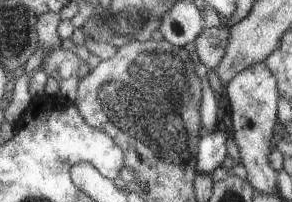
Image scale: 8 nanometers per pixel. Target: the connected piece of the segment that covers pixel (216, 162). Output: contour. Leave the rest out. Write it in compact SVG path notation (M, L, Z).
M218 125L213 133L202 137L199 144L199 160L197 162L197 172L200 174L210 174L216 168L222 166L222 162L228 158L228 134L226 129Z

